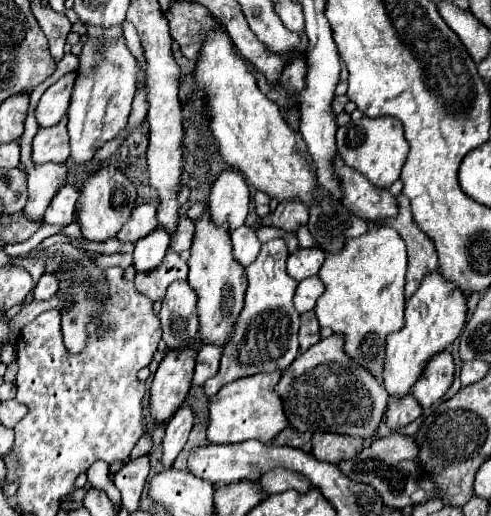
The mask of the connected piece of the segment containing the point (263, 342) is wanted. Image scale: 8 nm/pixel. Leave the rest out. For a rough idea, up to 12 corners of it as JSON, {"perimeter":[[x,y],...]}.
{"perimeter":[[286,242],[262,244],[246,266],[244,308],[226,340],[222,386],[282,372],[296,358],[298,282]]}

